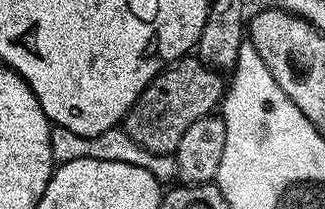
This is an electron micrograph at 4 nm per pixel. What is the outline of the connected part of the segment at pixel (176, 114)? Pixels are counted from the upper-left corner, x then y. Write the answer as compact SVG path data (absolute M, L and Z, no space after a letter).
M186 55L180 61L165 66L159 76L135 99L131 111L123 122L124 131L147 151L159 154L176 154L179 139L187 127L220 106L227 88L227 81L218 70L206 65L196 55Z

